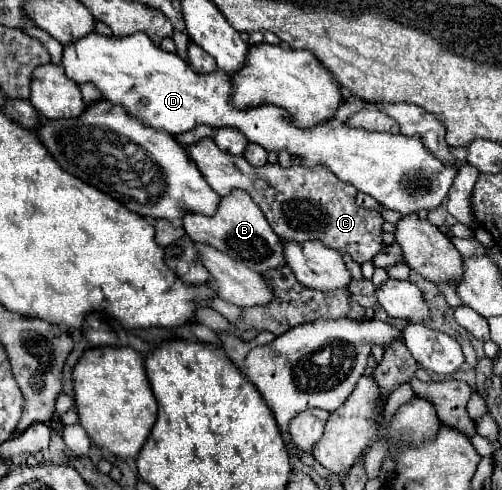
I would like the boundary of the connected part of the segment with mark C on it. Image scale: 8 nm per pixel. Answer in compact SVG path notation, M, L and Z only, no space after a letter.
M202 138L194 144L182 146L202 172L210 188L214 188L214 192L218 192L220 196L226 196L234 188L248 192L280 238L296 242L320 240L324 246L348 252L358 264L372 260L374 254L380 252L382 216L376 210L358 206L354 202L356 188L352 184L340 182L324 164L320 164L318 168L306 168L302 160L292 158L292 164L288 168L280 166L278 162L254 168L246 162L244 156L230 156L222 152L212 138Z

